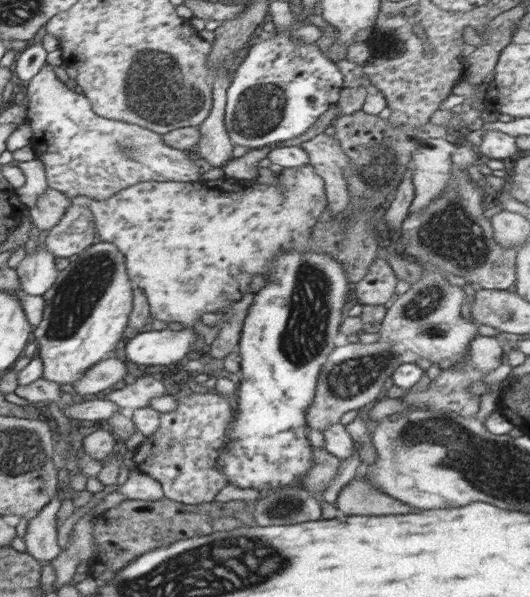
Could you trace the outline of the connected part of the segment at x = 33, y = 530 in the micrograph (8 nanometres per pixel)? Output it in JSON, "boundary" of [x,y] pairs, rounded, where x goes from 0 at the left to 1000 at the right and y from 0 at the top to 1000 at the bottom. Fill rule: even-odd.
{"boundary":[[[113,819],[104,832],[70,861],[55,866],[47,905],[51,928],[77,941],[96,940],[115,926],[109,915],[106,861],[113,854],[121,824]]]}

